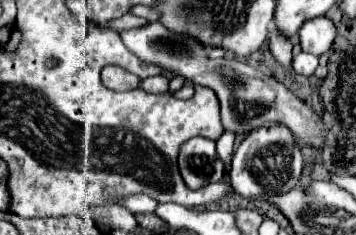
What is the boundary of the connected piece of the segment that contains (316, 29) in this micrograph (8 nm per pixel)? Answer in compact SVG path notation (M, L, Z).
M318 17L312 21L306 21L300 29L300 47L306 53L312 55L324 55L336 37L336 27L330 19Z

